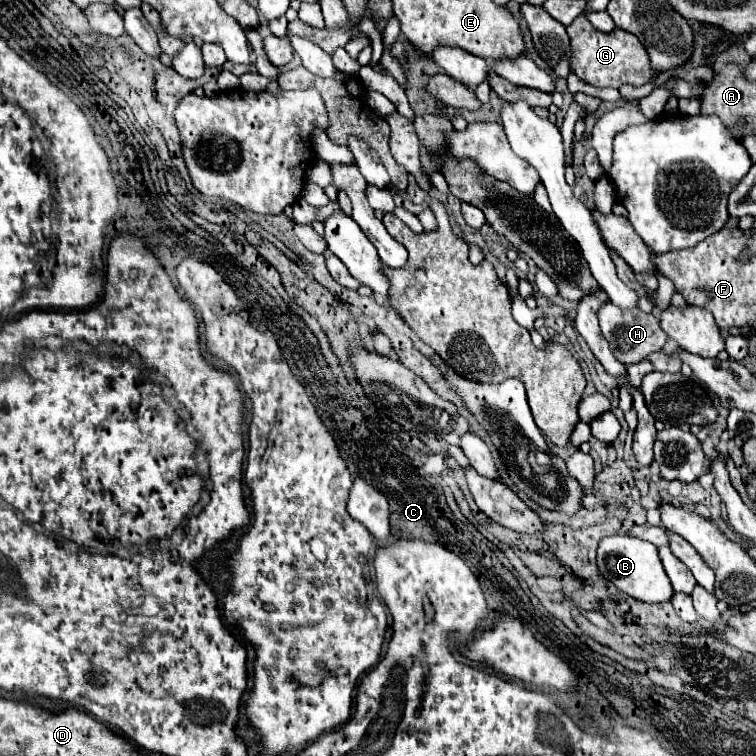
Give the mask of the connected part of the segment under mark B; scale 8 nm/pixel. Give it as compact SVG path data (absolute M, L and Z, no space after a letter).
M610 535L604 537L596 551L596 565L602 579L610 581L618 591L644 601L644 603L664 603L670 601L674 591L670 581L666 579L664 567L658 557L658 549L642 539L634 539L630 535Z

